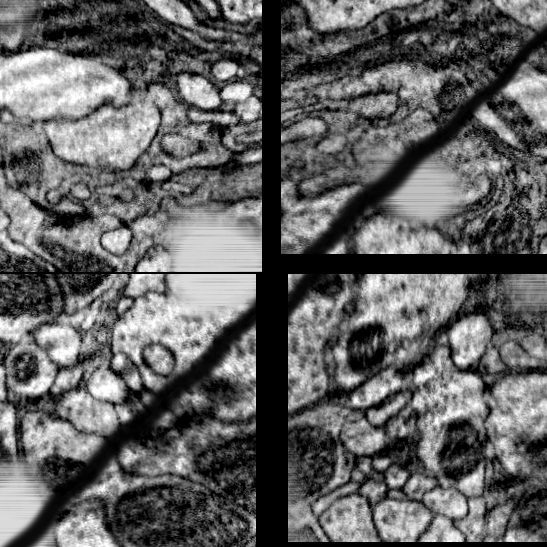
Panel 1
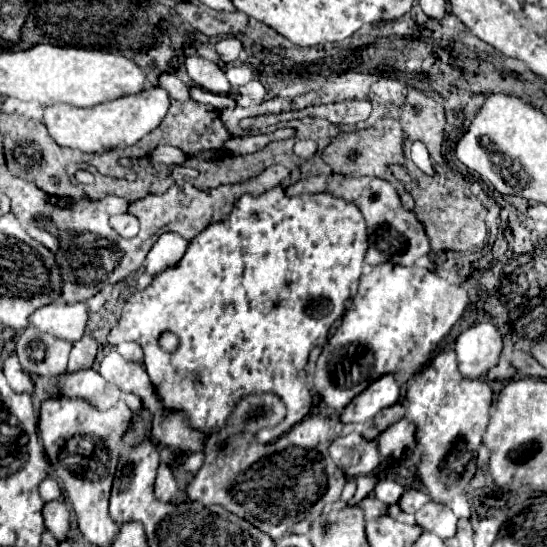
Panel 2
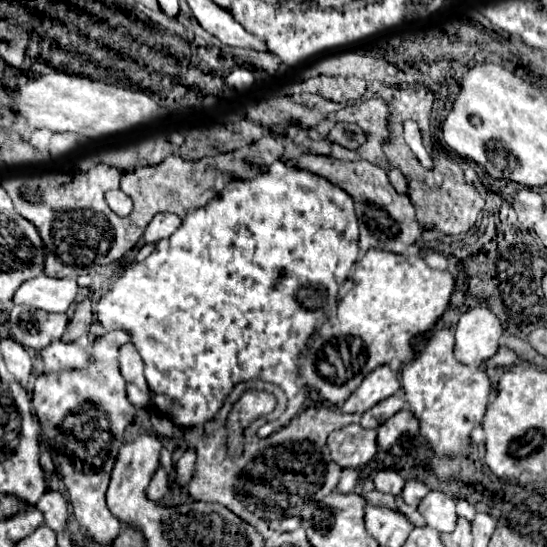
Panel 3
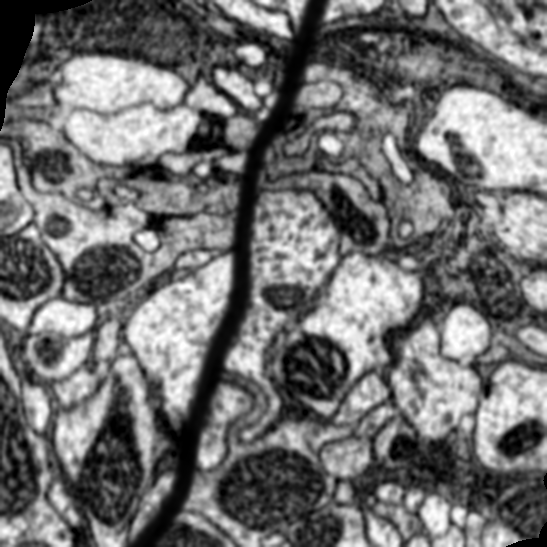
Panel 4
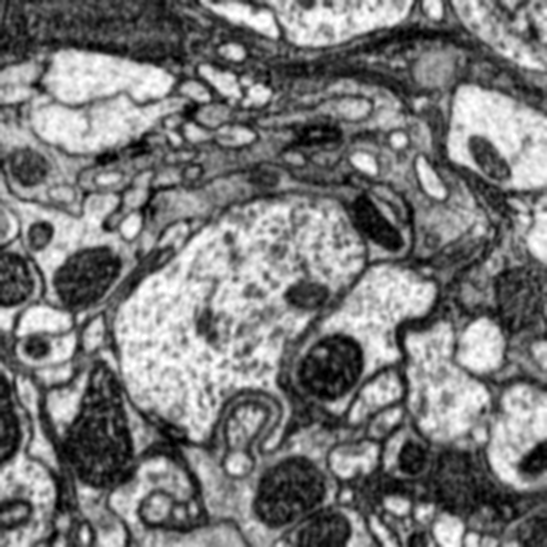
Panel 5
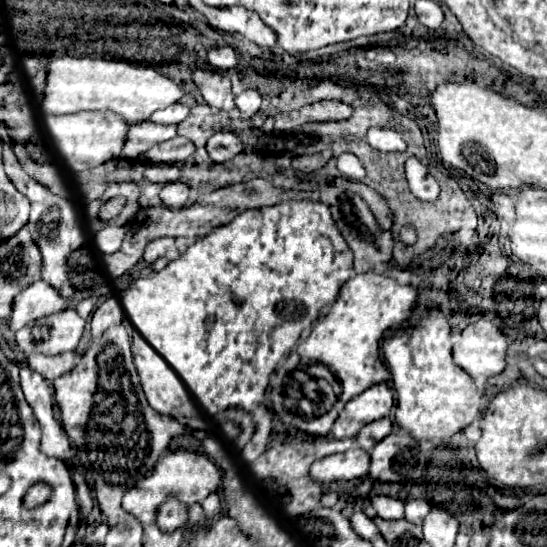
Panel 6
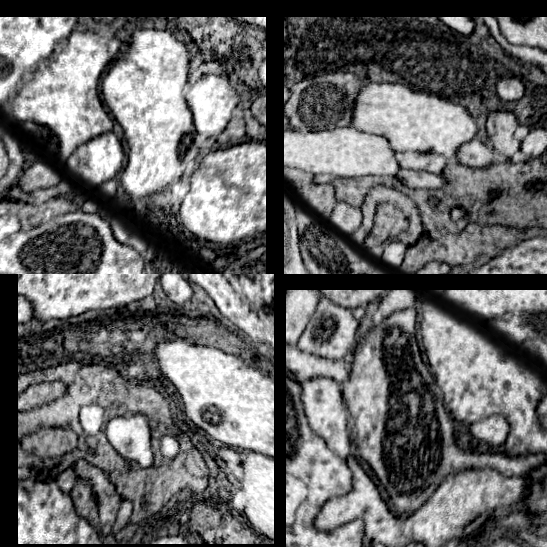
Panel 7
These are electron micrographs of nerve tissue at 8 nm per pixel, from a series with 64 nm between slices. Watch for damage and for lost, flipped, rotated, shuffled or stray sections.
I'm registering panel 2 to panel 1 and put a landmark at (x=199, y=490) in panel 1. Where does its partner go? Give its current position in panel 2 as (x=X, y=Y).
(x=220, y=510)

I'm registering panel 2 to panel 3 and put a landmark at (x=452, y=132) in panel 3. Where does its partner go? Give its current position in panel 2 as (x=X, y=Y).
(x=458, y=151)

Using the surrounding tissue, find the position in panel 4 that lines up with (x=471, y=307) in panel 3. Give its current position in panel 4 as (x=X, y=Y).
(x=453, y=308)

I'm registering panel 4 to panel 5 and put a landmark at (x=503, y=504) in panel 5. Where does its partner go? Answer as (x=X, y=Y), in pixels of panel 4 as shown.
(x=489, y=482)

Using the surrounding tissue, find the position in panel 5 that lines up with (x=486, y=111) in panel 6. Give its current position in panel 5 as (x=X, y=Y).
(x=487, y=107)

